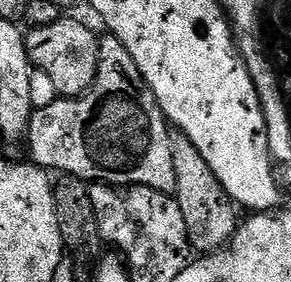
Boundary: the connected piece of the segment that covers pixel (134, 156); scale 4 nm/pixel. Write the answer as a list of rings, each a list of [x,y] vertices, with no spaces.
[[[100,37],[100,63],[98,75],[91,89],[83,97],[66,97],[50,103],[50,107],[35,110],[26,138],[26,146],[32,152],[31,160],[45,171],[57,169],[58,174],[75,177],[85,183],[105,185],[145,185],[154,191],[169,195],[176,192],[176,168],[172,150],[173,134],[160,100],[144,81],[134,55],[122,47],[117,37]]]

